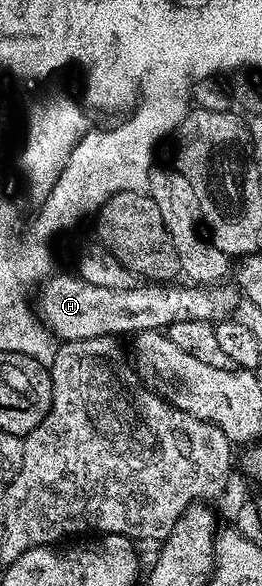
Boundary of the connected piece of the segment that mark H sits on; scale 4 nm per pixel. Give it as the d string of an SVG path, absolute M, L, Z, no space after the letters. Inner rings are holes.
M53 275L44 282L41 291L41 313L39 312L40 318L44 321L50 334L54 338L60 339L62 342L67 341L91 341L94 339L102 339L101 337L109 337L112 333L130 333L130 335L136 335L139 333L151 333L154 331L165 331L168 330L169 326L175 323L183 323L187 319L195 319L196 321L212 321L214 323L224 321L236 310L239 304L239 293L236 288L231 289L217 289L221 287L200 287L197 285L189 285L185 287L175 287L176 285L166 285L163 283L143 283L138 287L132 289L112 289L111 287L95 287L95 283L87 283L82 277L76 275L70 275L70 277L57 277Z

